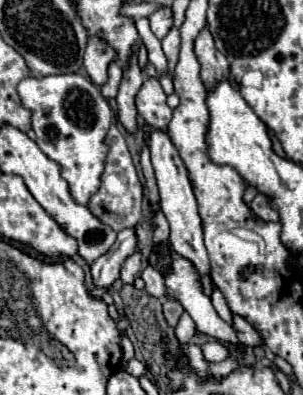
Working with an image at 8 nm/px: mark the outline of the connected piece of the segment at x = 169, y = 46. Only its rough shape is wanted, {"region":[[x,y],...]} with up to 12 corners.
{"region":[[179,29],[165,35],[163,51],[169,59],[169,73],[175,71],[181,45]]}

